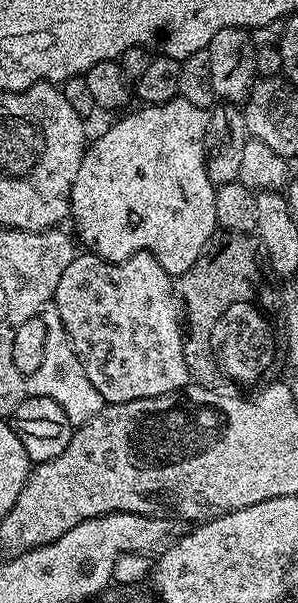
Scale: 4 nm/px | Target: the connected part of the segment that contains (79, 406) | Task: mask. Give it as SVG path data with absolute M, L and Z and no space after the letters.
M53 307L42 312L40 319L45 324L43 360L40 367L25 379L25 391L30 397L55 399L55 403L63 407L67 419L76 427L99 415L99 411L105 408L107 402L103 399L103 395L99 395L99 391L95 391L91 379L87 379L87 371L83 371L83 363L79 363L79 355L75 355L71 347L69 336L63 327L63 319L59 319L57 308Z

